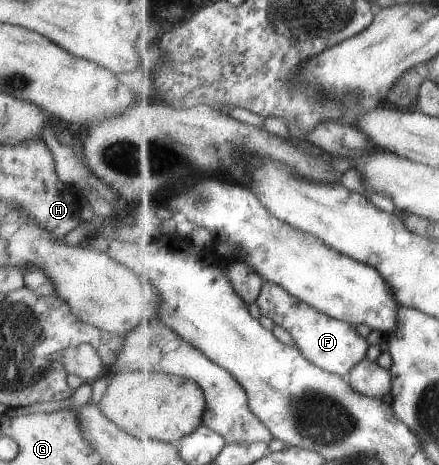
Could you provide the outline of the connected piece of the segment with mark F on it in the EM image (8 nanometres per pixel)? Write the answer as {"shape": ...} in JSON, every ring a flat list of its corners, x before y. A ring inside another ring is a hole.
{"shape":[[266,281,257,303,263,315,267,315,286,328,295,338,296,344,305,352,305,356,325,370,347,377,357,364,361,364,369,356,371,344,367,342,367,338,357,334,355,326,347,321,330,317,308,302,301,301,284,286]]}

